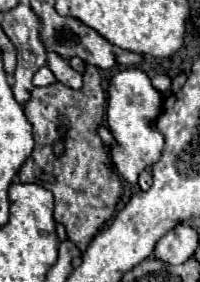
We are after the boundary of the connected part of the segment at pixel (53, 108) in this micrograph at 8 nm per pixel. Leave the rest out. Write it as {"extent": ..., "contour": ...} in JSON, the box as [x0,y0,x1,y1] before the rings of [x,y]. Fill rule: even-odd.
{"extent":[20,66,122,252],"contour":[[[88,66],[84,74],[84,86],[80,90],[66,88],[64,84],[52,84],[46,88],[34,88],[30,104],[26,104],[24,114],[28,122],[34,128],[34,152],[20,168],[20,180],[40,182],[40,174],[48,172],[54,176],[56,182],[42,182],[44,188],[48,188],[54,194],[56,220],[66,226],[68,240],[74,242],[80,252],[86,250],[88,242],[92,240],[92,234],[96,234],[108,218],[114,216],[116,204],[122,196],[122,178],[116,174],[116,170],[108,164],[108,150],[104,148],[98,126],[104,124],[104,86],[102,76],[96,66]],[[58,124],[70,124],[70,136],[66,136],[64,152],[56,156],[52,152],[54,144],[62,140],[58,132]]]}

